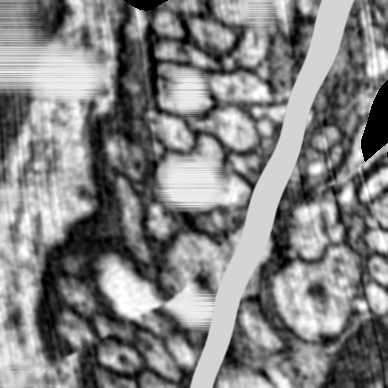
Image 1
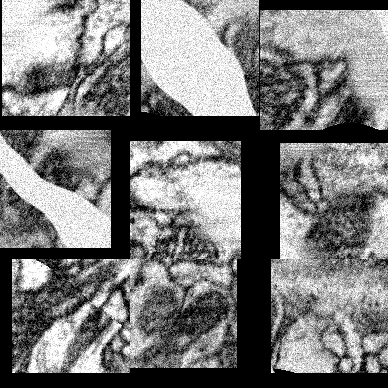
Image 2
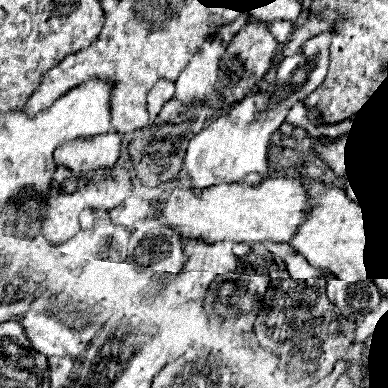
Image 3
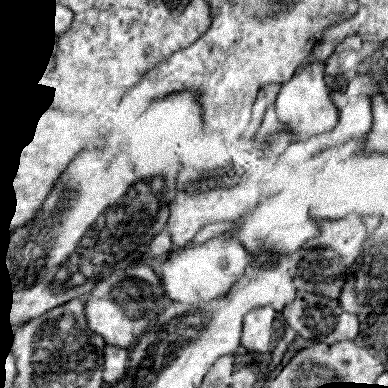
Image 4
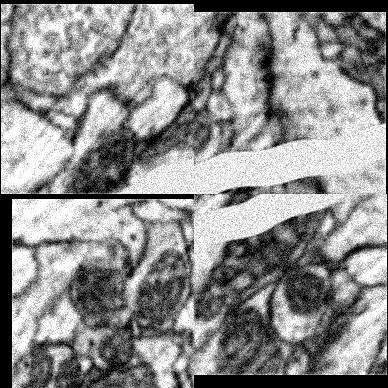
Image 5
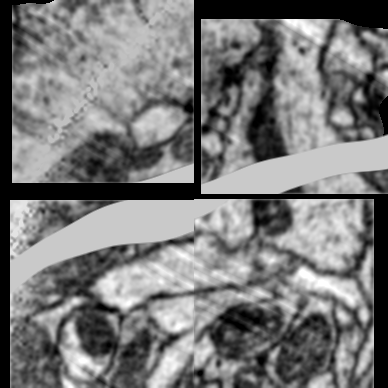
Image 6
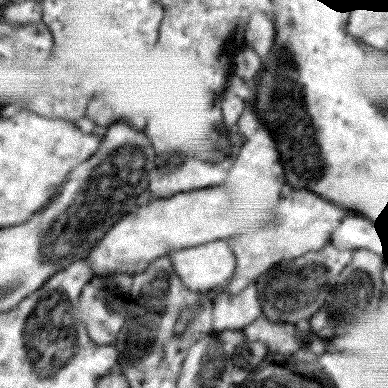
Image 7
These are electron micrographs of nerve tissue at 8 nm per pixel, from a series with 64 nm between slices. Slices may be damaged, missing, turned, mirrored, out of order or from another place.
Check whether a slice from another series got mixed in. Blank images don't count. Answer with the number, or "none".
1

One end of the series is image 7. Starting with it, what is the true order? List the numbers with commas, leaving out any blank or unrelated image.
7, 6, 5, 4, 3, 2

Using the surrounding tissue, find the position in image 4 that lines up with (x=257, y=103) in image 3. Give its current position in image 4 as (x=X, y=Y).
(x=370, y=72)

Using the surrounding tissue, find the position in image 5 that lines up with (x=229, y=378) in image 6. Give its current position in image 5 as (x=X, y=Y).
(x=101, y=351)

